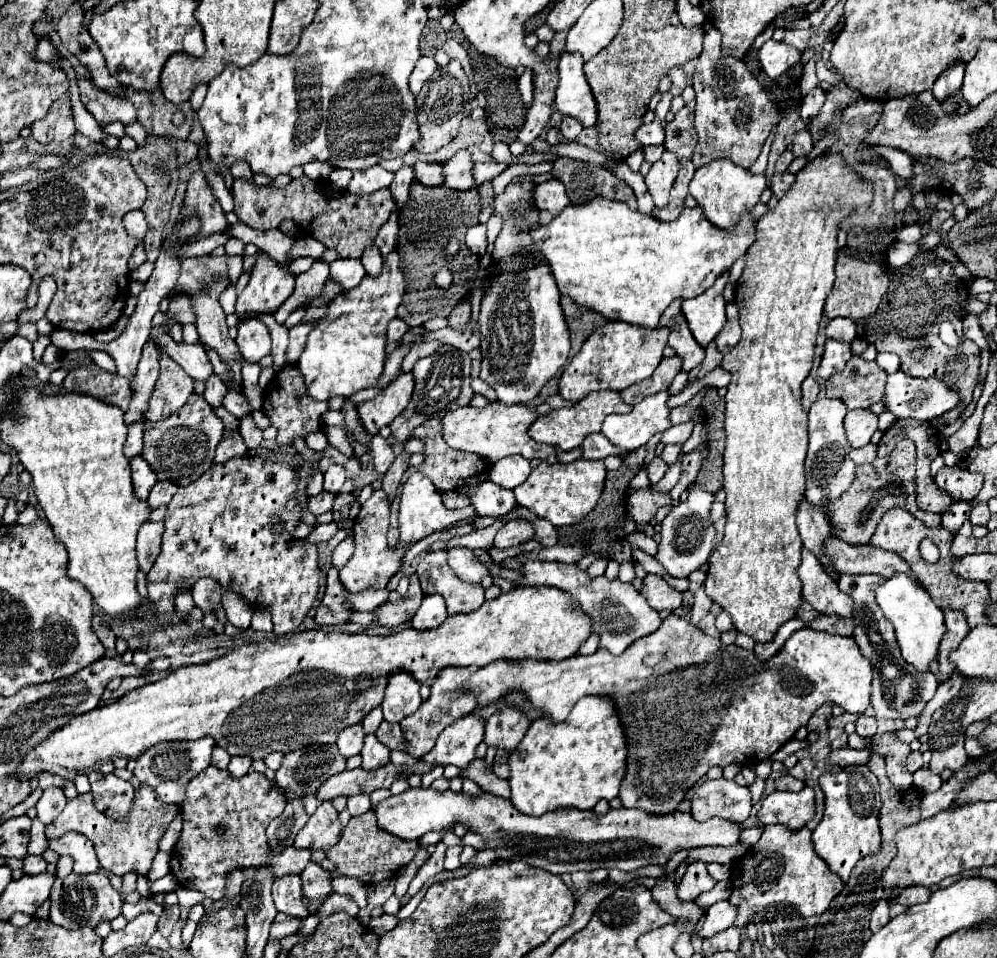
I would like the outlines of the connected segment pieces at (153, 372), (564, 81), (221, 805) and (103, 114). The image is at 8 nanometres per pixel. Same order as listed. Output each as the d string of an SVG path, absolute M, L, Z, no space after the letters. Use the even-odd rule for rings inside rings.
M147 343L143 347L143 357L139 361L137 373L133 375L131 389L133 399L129 403L129 409L125 411L125 423L137 423L145 421L145 409L149 405L149 397L153 393L153 385L159 375L159 359L157 359L157 347L153 343Z
M563 51L559 57L559 87L555 105L563 115L575 117L583 127L595 127L597 123L597 105L591 93L591 87L583 73L581 53Z
M211 765L193 777L187 785L187 799L181 805L183 831L171 853L171 873L177 883L219 901L225 897L225 877L233 869L269 865L275 879L283 875L299 875L311 861L311 851L289 847L281 853L271 853L265 835L267 825L285 809L285 803L285 795L263 773L247 773L243 779L231 779L229 771ZM217 825L227 825L227 831L219 835L215 831ZM193 873L201 877L191 881Z
M77 79L77 85L81 97L87 97L85 109L97 121L121 121L127 125L137 119L137 111L129 99L117 99L105 91L97 91L87 79Z

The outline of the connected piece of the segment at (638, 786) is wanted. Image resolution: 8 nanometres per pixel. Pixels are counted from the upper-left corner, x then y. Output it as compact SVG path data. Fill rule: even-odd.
M675 613L663 619L661 627L649 637L635 641L623 655L615 657L605 649L593 655L573 655L563 661L495 661L479 669L471 677L471 687L479 697L479 705L489 705L499 695L511 689L523 689L531 705L553 721L565 721L573 705L583 695L611 695L627 737L627 775L621 783L619 799L623 807L643 809L647 813L673 813L683 795L715 765L757 765L769 759L777 749L793 739L799 727L805 727L809 717L825 703L831 701L847 713L861 715L871 699L873 665L861 655L853 637L829 635L815 629L795 631L783 649L769 661L759 661L753 651L737 645L723 645L717 637L705 635L699 627ZM651 651L667 651L665 659L655 667L645 667L643 657Z

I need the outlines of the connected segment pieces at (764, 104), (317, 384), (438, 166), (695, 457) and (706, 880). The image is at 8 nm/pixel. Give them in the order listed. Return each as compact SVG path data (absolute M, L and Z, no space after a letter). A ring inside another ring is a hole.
M711 21L709 25L703 25L703 33L703 53L693 71L693 89L697 93L695 129L699 135L693 165L701 167L713 159L725 157L749 169L759 157L771 129L779 123L781 113L741 59L721 55L721 33L711 25Z
M393 251L385 265L383 265L383 273L379 277L365 277L361 281L361 285L353 287L347 293L337 295L337 299L333 299L333 303L327 307L329 313L325 319L317 321L317 325L313 327L313 331L307 337L307 347L303 351L303 355L299 357L299 371L305 377L307 383L307 393L319 401L327 401L335 395L341 397L349 397L361 389L367 387L379 387L379 377L383 373L383 365L387 359L385 353L385 333L387 333L387 325L391 319L397 317L397 307L403 301L403 293L405 293L405 281L403 281L403 271L401 271L401 257L397 251Z
M415 163L415 179L423 185L435 187L443 183L443 163Z
M699 445L699 447L695 447L691 453L685 453L685 455L683 455L683 459L681 459L681 465L683 465L681 479L679 479L679 483L669 491L673 501L677 501L679 495L681 495L683 491L687 491L687 485L691 485L691 481L695 481L697 471L699 471L701 461L703 461L703 453L701 453L701 449L703 449L703 447Z
M695 861L687 867L685 875L681 877L677 885L677 895L683 901L695 901L701 893L713 889L715 881L707 873L707 865L703 861Z

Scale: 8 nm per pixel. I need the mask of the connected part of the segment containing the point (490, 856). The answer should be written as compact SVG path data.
M485 849L485 851L479 851L475 861L465 865L467 869L473 869L473 867L481 867L481 865L495 865L499 861L499 857L493 853L493 849Z

